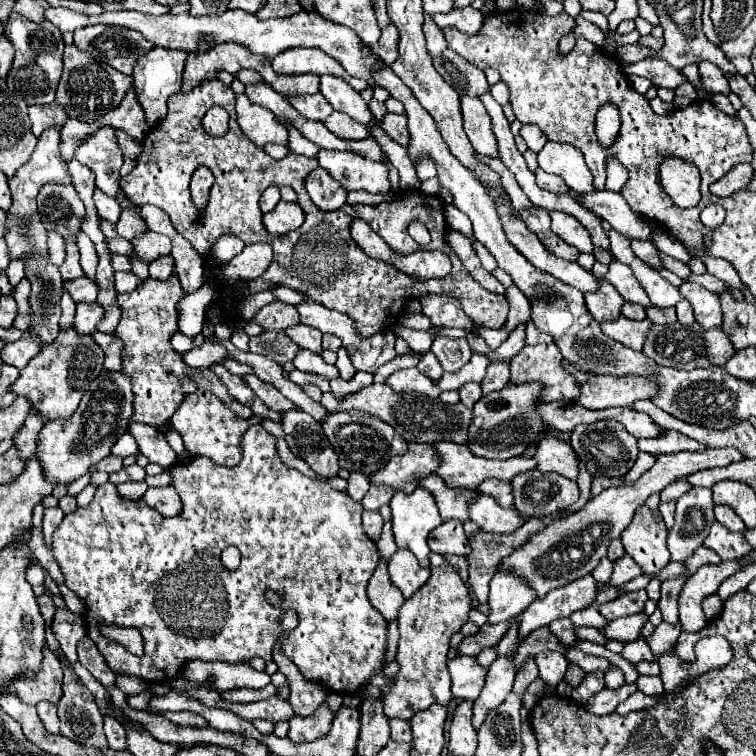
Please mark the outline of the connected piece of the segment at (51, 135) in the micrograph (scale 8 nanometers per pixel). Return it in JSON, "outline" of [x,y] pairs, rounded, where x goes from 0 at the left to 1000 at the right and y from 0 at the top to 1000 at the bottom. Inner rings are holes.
{"outline":[[[66,168],[63,173],[58,173],[58,179],[53,179],[48,200],[42,202],[40,213],[34,218],[29,218],[21,231],[16,237],[11,237],[13,253],[16,253],[16,271],[8,279],[8,308],[5,308],[5,319],[11,324],[11,337],[13,343],[29,343],[32,345],[32,366],[40,372],[42,385],[37,393],[40,401],[40,443],[53,448],[53,456],[61,459],[63,454],[69,454],[79,438],[77,433],[77,422],[79,422],[79,393],[85,388],[85,372],[79,364],[77,351],[71,351],[66,345],[63,337],[63,306],[58,303],[58,298],[53,295],[50,279],[48,279],[48,255],[56,245],[61,242],[95,242],[95,234],[90,231],[90,221],[87,213],[79,205],[79,168]]]}

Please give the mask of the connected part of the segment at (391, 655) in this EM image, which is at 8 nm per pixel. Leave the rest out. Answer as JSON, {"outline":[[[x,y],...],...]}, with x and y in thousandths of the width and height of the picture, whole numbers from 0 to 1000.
{"outline":[[[521,819],[521,821],[516,821],[516,827],[513,827],[513,858],[511,858],[511,877],[516,877],[516,874],[521,874],[524,872],[524,861],[526,861],[526,821]]]}

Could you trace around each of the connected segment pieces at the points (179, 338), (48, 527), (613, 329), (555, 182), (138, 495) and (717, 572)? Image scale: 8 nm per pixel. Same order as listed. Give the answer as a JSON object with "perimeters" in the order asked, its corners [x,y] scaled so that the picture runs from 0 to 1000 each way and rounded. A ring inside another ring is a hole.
{"perimeters":[[[[233,440],[233,443],[228,446],[228,459],[230,459],[233,464],[238,464],[238,467],[246,467],[246,464],[257,462],[257,446],[246,446],[246,443],[241,443],[241,440]]],[[[61,671],[56,687],[56,702],[58,713],[65,726],[69,726],[69,706],[73,700],[82,692],[82,673],[79,671]]],[[[820,419],[817,425],[804,425],[804,427],[796,427],[796,438],[812,448],[812,451],[820,451],[823,456],[833,459],[833,462],[841,462],[841,464],[849,464],[852,459],[852,448],[860,438],[860,425],[852,422],[852,425],[836,425],[831,419]]],[[[714,221],[709,224],[709,245],[714,245],[714,250],[741,255],[741,258],[749,258],[754,253],[751,245],[738,231],[725,231],[722,226],[714,226]]],[[[169,636],[169,639],[156,642],[156,655],[164,657],[164,660],[175,660],[175,663],[180,663],[180,660],[188,660],[188,655],[190,655],[193,647],[196,647],[196,642],[193,642],[190,636],[183,636],[183,639]]],[[[958,742],[952,747],[934,747],[926,750],[918,761],[913,761],[907,766],[907,774],[899,784],[897,792],[897,806],[899,806],[899,824],[902,824],[902,835],[926,835],[931,827],[937,827],[937,819],[926,803],[929,792],[947,784],[952,771],[971,761],[974,755],[979,755],[981,750],[992,747],[995,742]]]]}

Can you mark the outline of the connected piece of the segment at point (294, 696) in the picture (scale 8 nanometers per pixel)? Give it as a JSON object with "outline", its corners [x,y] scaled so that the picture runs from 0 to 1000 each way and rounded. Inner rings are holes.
{"outline":[[[370,856],[362,858],[362,874],[368,880],[368,888],[373,888],[378,893],[378,903],[384,909],[381,927],[384,927],[389,943],[399,946],[399,948],[413,946],[421,938],[421,933],[429,930],[434,914],[429,914],[426,906],[402,898],[402,893],[397,893],[394,882],[370,864]]]}

